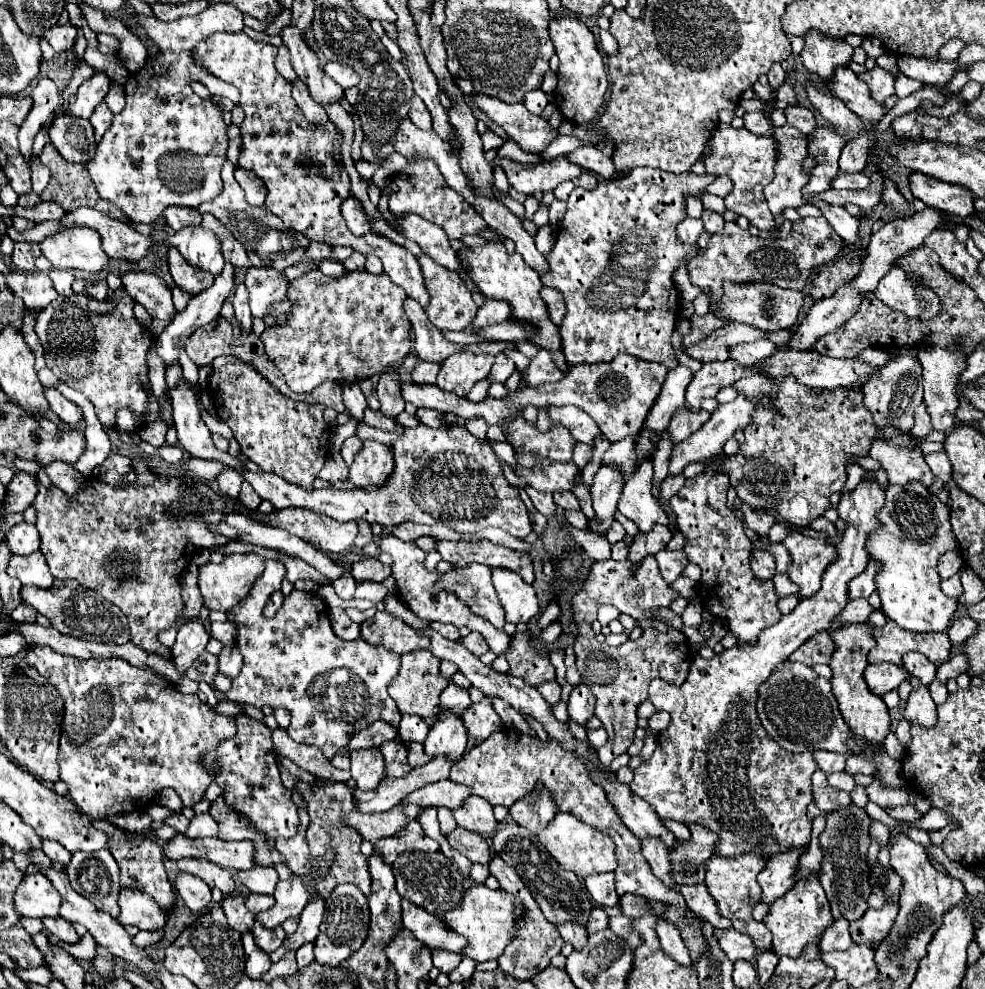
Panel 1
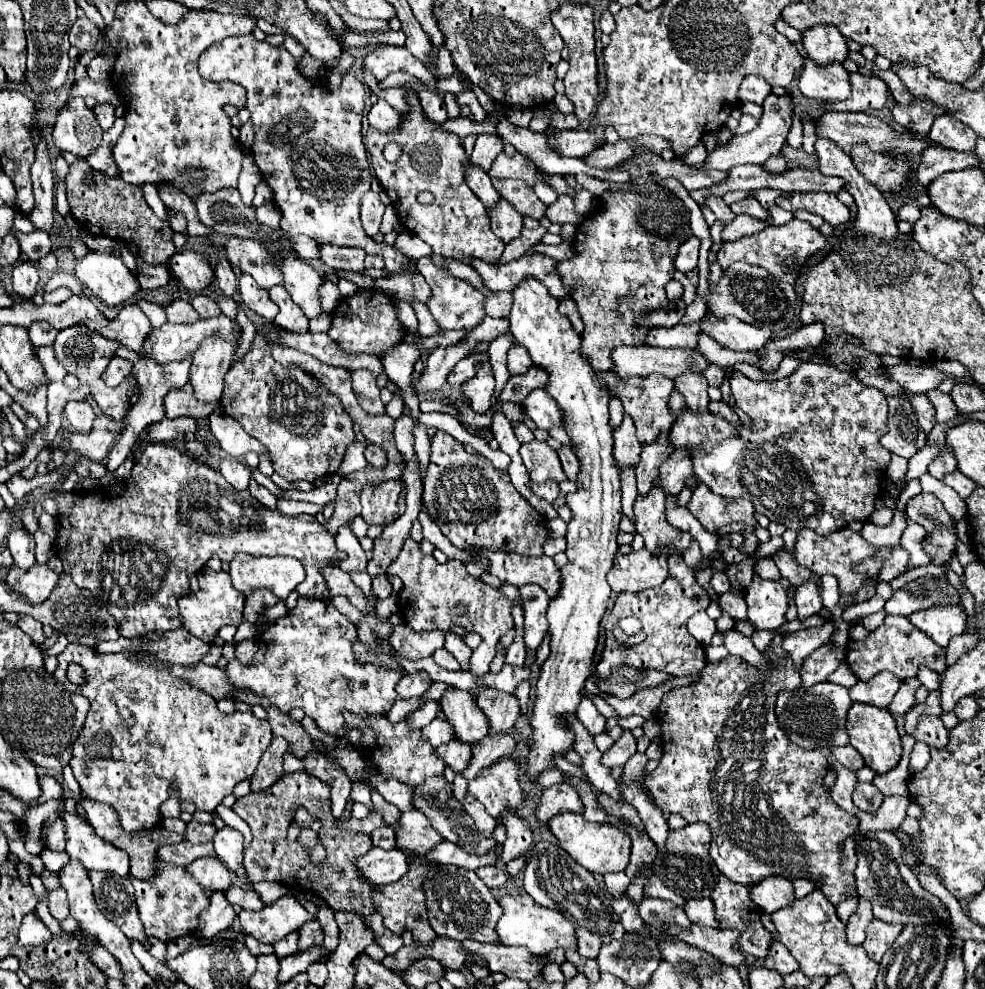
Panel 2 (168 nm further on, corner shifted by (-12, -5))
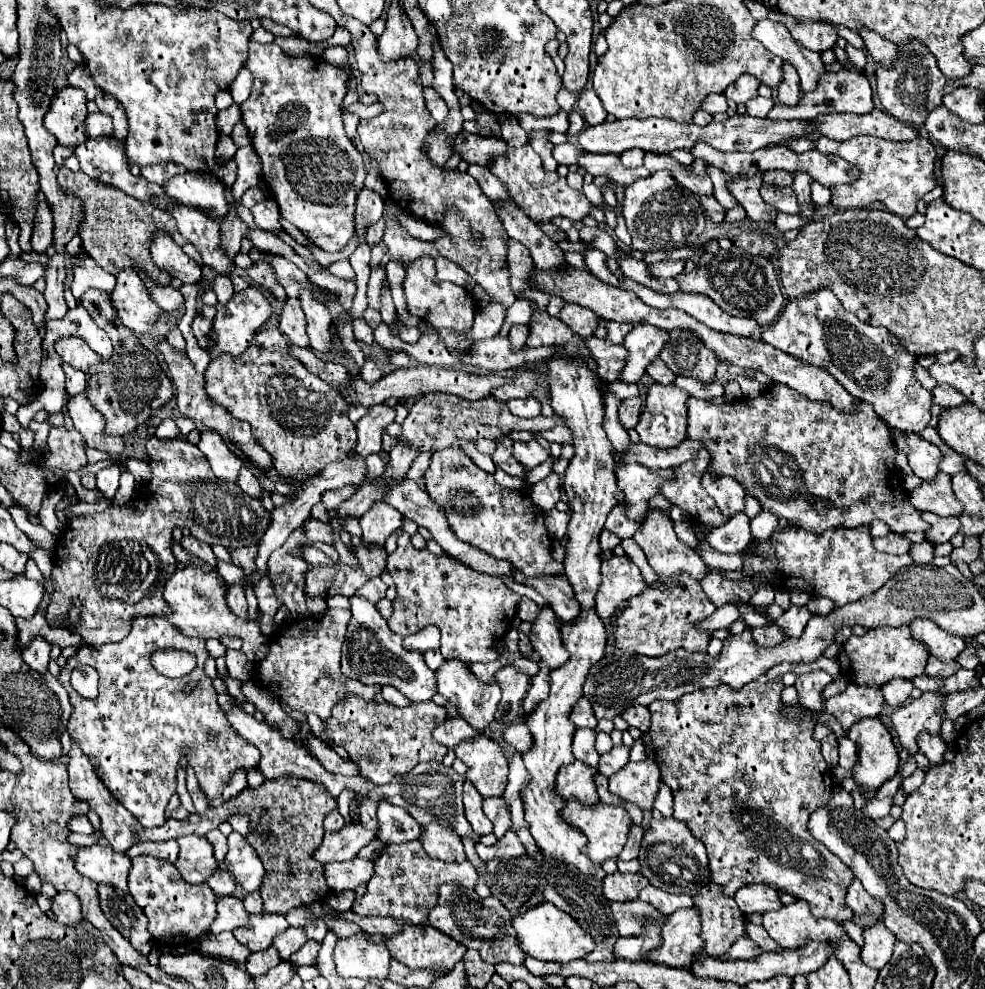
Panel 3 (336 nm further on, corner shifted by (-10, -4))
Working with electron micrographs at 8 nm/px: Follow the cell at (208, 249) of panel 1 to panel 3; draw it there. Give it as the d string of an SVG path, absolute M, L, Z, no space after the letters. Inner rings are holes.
M218 276L212 284L212 290L216 292L218 296L218 304L226 304L232 296L234 296L234 286L232 286L232 280L226 278L226 276Z

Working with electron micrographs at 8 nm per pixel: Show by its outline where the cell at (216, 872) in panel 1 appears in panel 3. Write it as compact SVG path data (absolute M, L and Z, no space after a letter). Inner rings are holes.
M182 836L176 838L180 846L178 860L174 866L182 874L182 878L190 884L202 884L212 874L214 868L218 868L218 862L214 858L212 844L202 836Z

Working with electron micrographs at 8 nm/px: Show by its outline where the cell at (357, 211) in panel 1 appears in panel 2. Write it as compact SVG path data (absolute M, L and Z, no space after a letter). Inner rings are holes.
M368 191L362 197L362 205L360 205L360 217L362 217L362 227L366 235L374 237L380 231L382 215L384 215L384 203L380 201L380 195L374 191Z

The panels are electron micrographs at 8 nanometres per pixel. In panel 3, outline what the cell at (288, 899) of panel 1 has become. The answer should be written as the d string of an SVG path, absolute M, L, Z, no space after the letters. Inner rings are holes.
M250 914L246 926L234 930L234 938L248 946L250 952L266 950L272 944L272 938L288 930L288 922L282 914Z

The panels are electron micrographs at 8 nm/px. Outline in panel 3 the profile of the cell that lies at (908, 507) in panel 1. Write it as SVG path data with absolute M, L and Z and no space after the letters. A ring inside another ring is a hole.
M914 620L910 624L910 632L912 638L922 642L928 648L930 656L940 658L940 662L952 662L960 654L960 650L966 648L966 642L962 638L946 634L930 620Z

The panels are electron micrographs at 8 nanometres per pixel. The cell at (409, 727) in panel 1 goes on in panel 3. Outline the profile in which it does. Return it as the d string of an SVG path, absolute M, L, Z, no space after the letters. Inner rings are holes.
M448 718L444 724L440 724L434 730L434 738L448 748L454 748L458 742L474 740L474 738L478 738L478 734L480 732L474 730L464 718Z

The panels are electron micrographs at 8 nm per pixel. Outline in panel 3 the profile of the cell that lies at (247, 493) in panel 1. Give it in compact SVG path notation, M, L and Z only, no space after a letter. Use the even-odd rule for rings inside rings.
M242 466L242 470L238 472L238 482L236 482L236 484L240 486L240 490L242 490L244 494L254 496L254 498L260 498L262 486L260 486L256 474L250 470L250 466Z

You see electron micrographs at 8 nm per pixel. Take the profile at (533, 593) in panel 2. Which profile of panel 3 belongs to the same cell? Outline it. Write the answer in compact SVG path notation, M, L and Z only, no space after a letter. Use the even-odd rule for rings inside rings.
M542 608L538 620L532 624L530 644L540 652L542 660L548 668L558 668L568 660L568 650L562 644L562 636L558 626L554 624L554 612L550 608Z

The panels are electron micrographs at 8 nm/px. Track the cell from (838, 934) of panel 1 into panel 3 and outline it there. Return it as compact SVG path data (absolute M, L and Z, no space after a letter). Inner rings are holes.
M854 878L852 884L848 886L846 902L848 902L848 906L854 910L854 914L862 914L864 910L872 910L874 914L880 914L880 910L882 910L882 904L880 904L876 898L872 898L872 896L862 888L862 884L858 882L858 878Z

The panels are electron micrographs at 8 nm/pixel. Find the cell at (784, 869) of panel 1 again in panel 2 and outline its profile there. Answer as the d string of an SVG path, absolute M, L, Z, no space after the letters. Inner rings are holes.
M780 875L768 877L760 881L756 887L752 887L752 901L764 911L774 913L782 907L788 907L794 903L794 887L790 879L784 879Z

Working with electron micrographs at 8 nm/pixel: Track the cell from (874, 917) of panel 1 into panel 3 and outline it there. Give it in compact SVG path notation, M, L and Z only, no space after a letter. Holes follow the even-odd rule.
M878 922L874 928L864 932L864 946L860 952L862 962L870 968L882 970L890 960L890 954L894 952L894 942L894 934L890 934L890 930L882 922Z

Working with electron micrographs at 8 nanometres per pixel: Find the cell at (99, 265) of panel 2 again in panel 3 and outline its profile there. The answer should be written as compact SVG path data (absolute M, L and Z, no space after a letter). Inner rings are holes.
M120 270L116 278L112 304L118 310L122 324L138 334L148 334L164 310L150 298L150 292L134 270Z

